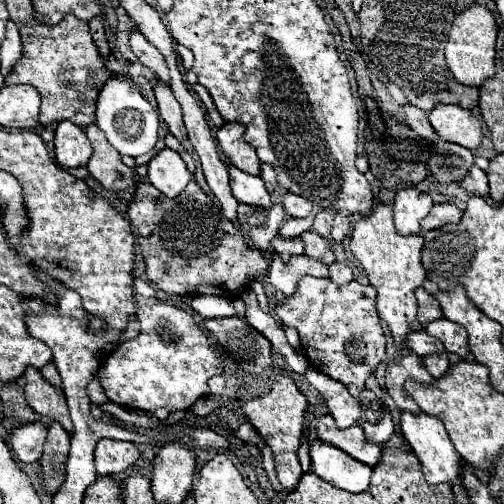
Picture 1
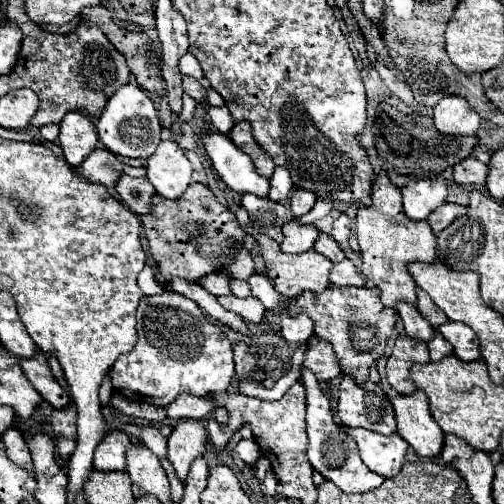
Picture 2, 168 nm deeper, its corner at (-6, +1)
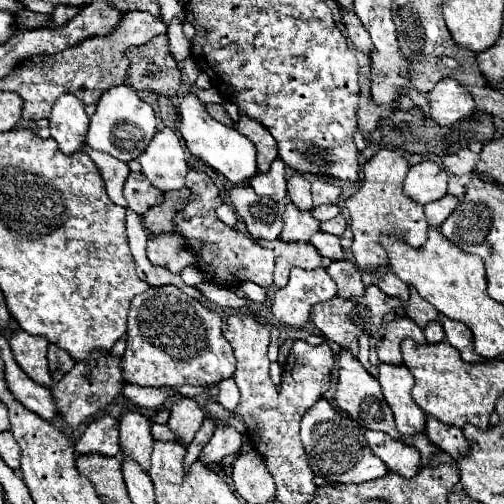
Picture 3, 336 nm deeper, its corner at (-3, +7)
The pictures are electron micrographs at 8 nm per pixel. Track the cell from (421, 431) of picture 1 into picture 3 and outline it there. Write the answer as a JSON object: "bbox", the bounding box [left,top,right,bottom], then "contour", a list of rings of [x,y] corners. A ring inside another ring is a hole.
{"bbox":[377,364,425,436],"contour":[[[379,364],[377,380],[381,384],[381,392],[393,410],[397,430],[403,436],[417,434],[425,428],[425,414],[411,398],[413,376],[405,368],[405,364]]]}

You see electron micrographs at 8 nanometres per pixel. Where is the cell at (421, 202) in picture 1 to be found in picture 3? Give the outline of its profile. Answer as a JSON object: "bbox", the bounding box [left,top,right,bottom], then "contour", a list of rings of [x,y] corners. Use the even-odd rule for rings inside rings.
{"bbox":[403,160,449,204],"contour":[[[423,160],[409,168],[403,190],[411,200],[429,204],[447,194],[447,180],[449,174],[443,168],[439,168],[433,160]]]}

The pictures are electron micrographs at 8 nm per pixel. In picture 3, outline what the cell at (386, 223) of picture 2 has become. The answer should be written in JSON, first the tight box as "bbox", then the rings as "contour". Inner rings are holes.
{"bbox":[345,150,429,270],"contour":[[[379,150],[375,152],[363,166],[363,186],[345,200],[345,208],[351,218],[351,230],[353,230],[353,246],[351,252],[355,256],[357,266],[363,270],[385,270],[387,268],[387,256],[383,246],[379,244],[381,234],[391,234],[401,238],[403,242],[411,244],[413,248],[419,248],[427,240],[429,224],[423,214],[423,206],[411,202],[409,196],[403,194],[403,180],[407,176],[409,164],[405,156],[399,150]]]}

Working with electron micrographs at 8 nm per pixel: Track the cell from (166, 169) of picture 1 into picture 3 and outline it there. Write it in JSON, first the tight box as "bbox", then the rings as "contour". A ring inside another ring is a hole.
{"bbox":[137,128,185,192],"contour":[[[171,128],[159,130],[137,160],[141,164],[141,172],[161,192],[181,190],[185,186],[185,152],[179,136]]]}

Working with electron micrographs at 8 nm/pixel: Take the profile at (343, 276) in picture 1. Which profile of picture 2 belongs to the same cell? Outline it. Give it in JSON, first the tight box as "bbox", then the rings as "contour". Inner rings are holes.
{"bbox":[330,258,364,286],"contour":[[[348,258],[334,264],[334,268],[330,272],[330,282],[334,286],[364,286],[364,278],[360,276],[356,266]]]}

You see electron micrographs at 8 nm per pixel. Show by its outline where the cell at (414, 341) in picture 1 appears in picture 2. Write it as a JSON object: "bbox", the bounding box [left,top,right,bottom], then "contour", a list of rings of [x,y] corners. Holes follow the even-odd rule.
{"bbox":[396,302,434,342],"contour":[[[398,302],[396,310],[398,310],[398,314],[400,314],[402,322],[404,322],[406,334],[410,338],[418,338],[422,342],[430,342],[430,338],[434,338],[434,326],[430,326],[426,322],[426,318],[422,318],[420,312],[414,306],[410,306],[406,302]]]}

